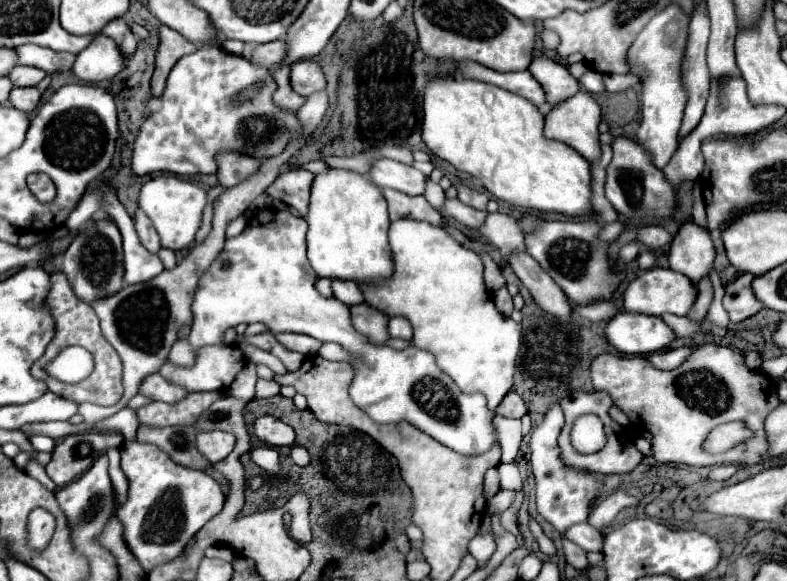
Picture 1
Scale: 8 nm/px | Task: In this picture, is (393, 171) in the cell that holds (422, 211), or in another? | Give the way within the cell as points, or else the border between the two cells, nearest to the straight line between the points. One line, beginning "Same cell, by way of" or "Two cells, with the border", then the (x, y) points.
Two cells, with the border (382, 189), (391, 188), (392, 190), (397, 190), (398, 192), (408, 194), (408, 196), (424, 195)

